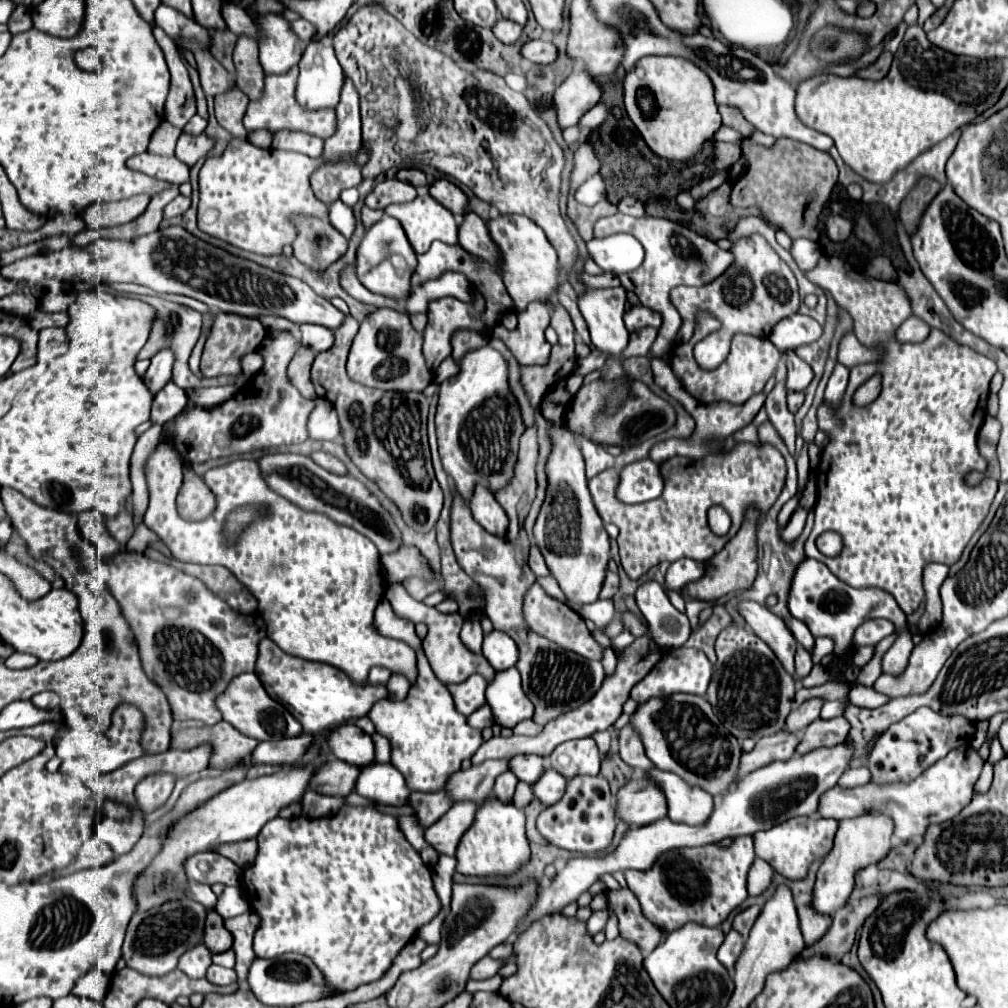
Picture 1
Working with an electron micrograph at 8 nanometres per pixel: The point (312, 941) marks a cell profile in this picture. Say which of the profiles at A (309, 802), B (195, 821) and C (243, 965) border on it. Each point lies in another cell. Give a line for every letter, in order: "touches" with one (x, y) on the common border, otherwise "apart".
A: touches (323, 815)
B: touches (265, 825)
C: touches (255, 931)

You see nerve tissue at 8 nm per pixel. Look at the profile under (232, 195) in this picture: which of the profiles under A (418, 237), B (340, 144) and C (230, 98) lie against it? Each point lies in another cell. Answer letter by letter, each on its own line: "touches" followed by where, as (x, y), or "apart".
A: apart
B: touches (311, 187)
C: touches (240, 139)

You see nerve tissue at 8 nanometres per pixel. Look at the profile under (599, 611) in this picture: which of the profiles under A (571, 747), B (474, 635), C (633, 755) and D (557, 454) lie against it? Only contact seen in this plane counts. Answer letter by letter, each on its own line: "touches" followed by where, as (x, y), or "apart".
A: apart
B: apart
C: apart
D: touches (587, 603)

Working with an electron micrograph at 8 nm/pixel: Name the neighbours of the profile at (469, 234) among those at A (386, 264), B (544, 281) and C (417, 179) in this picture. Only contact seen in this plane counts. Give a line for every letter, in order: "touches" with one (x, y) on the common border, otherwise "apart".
A: apart
B: touches (494, 243)
C: apart

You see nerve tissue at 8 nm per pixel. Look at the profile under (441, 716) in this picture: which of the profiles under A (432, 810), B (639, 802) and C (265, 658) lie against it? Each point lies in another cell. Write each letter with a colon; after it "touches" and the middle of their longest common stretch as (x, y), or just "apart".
A: touches (427, 792)
B: apart
C: touches (374, 703)

